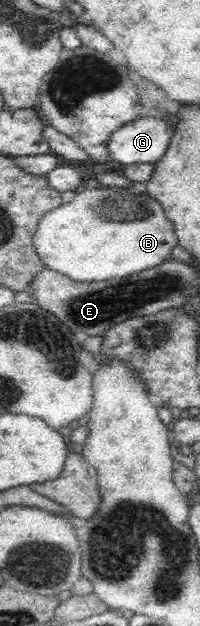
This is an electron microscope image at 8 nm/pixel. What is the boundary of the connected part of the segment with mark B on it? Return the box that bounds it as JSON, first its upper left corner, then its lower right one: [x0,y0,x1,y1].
[31,187,177,282]

